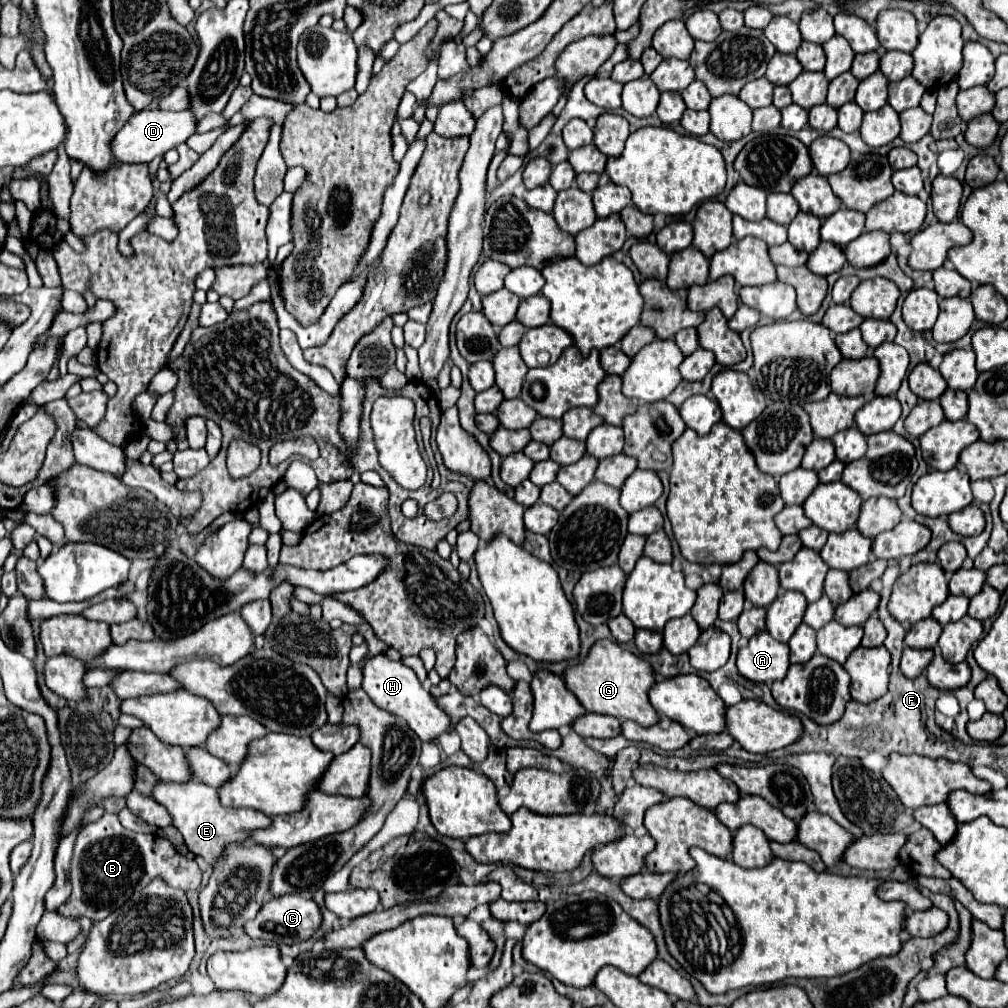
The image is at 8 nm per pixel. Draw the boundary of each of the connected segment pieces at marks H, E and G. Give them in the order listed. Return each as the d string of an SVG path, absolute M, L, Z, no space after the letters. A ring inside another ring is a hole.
M384 653L370 655L364 659L362 677L364 677L362 689L368 693L368 697L374 701L374 705L404 719L408 723L408 727L422 741L438 739L442 733L446 733L450 729L450 719L446 719L446 713L442 713L442 709L436 707L434 697L428 691L424 691L416 673L410 667L402 665L402 661L392 661Z
M158 779L154 783L152 797L168 809L174 827L184 835L188 851L192 855L204 857L208 863L214 863L214 859L222 853L222 849L230 841L242 843L248 839L248 831L270 825L270 817L266 817L264 813L258 813L254 809L222 807L222 803L218 801L218 791L210 785L196 781L196 779L190 779L186 783L174 783L174 781Z
M612 639L596 641L580 665L568 667L564 671L564 683L570 689L570 693L578 697L578 701L588 713L632 719L642 727L650 727L660 719L648 701L648 689L654 685L650 663L622 649Z

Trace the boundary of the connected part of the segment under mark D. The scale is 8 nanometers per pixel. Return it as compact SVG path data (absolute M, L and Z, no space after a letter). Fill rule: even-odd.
M146 109L134 113L126 125L116 133L110 143L112 155L120 163L150 163L156 155L164 155L166 151L174 149L176 145L184 143L196 129L196 121L190 111L160 111L160 109Z

